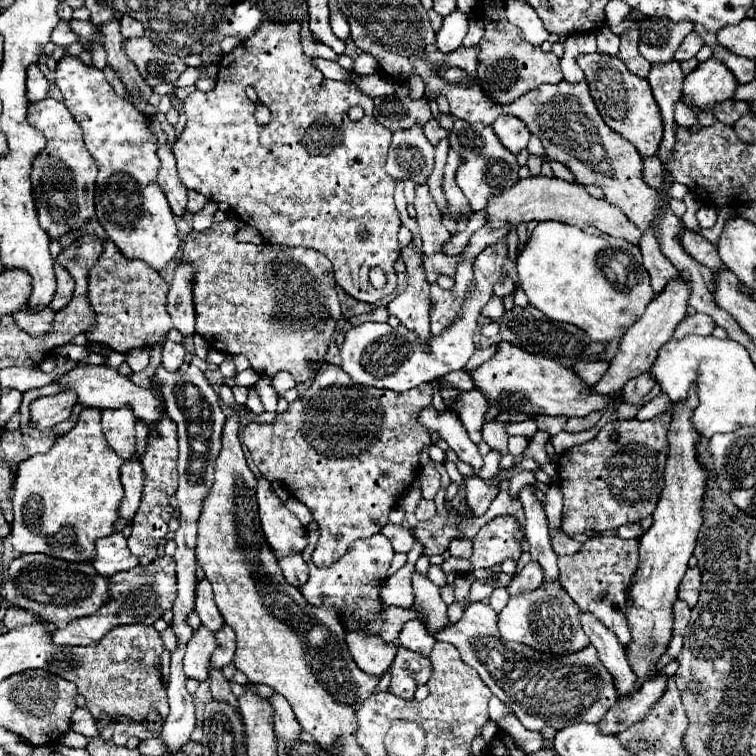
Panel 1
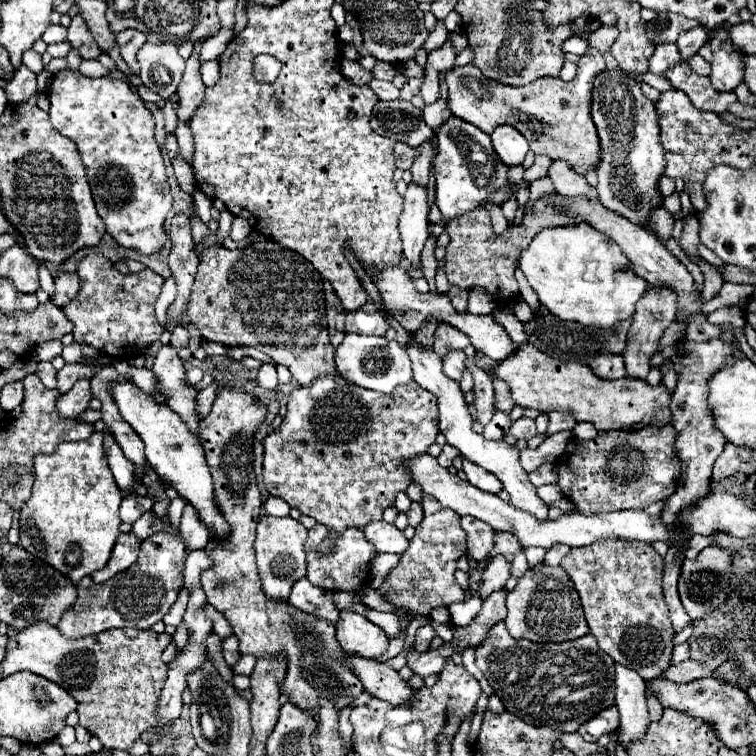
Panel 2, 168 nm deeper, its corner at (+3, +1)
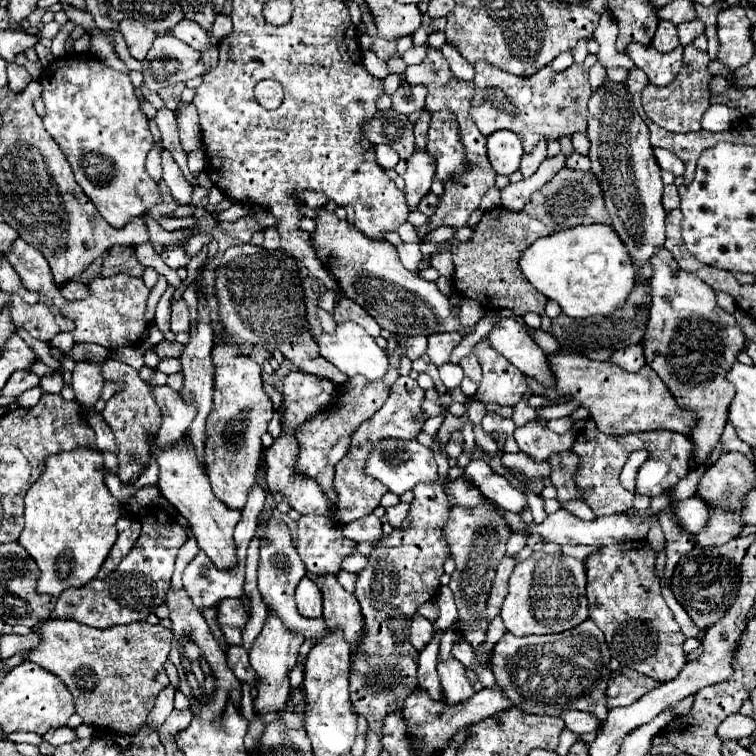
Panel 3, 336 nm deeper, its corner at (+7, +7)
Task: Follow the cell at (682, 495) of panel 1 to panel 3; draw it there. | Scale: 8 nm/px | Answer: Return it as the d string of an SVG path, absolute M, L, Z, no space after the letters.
M666 248L656 250L652 266L652 308L642 342L646 364L662 378L678 406L698 414L690 440L696 446L696 460L702 460L718 444L728 424L734 386L726 380L726 374L736 356L746 350L746 336L734 316L716 304L716 292L698 276L682 272Z

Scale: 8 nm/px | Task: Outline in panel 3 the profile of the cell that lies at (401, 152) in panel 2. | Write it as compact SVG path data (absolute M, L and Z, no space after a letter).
M376 146L376 162L384 170L390 170L390 168L394 168L400 162L400 158L398 158L398 154L390 146Z

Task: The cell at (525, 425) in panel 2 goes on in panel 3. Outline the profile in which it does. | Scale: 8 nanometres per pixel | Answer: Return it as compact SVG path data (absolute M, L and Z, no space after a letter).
M528 422L514 432L520 451L534 462L544 462L552 452L570 449L576 436L577 432L573 429L560 436L539 422Z

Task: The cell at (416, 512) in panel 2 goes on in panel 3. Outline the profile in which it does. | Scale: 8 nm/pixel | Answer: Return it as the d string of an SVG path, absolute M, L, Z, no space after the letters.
M396 504L396 506L390 506L386 508L386 518L392 526L400 526L402 520L408 516L408 504Z

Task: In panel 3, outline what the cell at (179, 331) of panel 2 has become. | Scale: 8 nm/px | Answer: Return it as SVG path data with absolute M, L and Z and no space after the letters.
M176 300L172 304L172 332L188 332L190 330L190 312L184 300Z

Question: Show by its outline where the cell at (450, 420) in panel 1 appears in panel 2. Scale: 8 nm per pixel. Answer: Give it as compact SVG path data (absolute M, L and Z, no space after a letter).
M464 460L464 472L468 476L468 482L472 482L476 488L484 490L484 492L492 492L492 494L498 494L502 490L502 484L500 480L496 480L496 476L492 476L492 472L484 470L484 468L478 468L478 464Z

